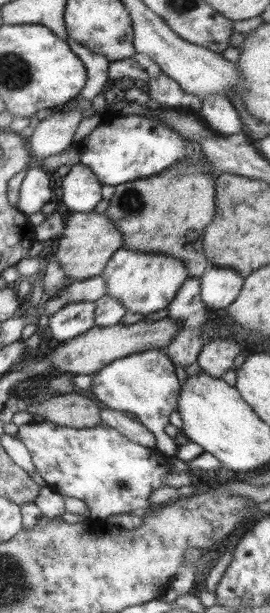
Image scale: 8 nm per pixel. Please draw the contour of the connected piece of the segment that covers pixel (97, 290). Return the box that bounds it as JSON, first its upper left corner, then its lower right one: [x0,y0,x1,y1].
[38,276,106,317]

